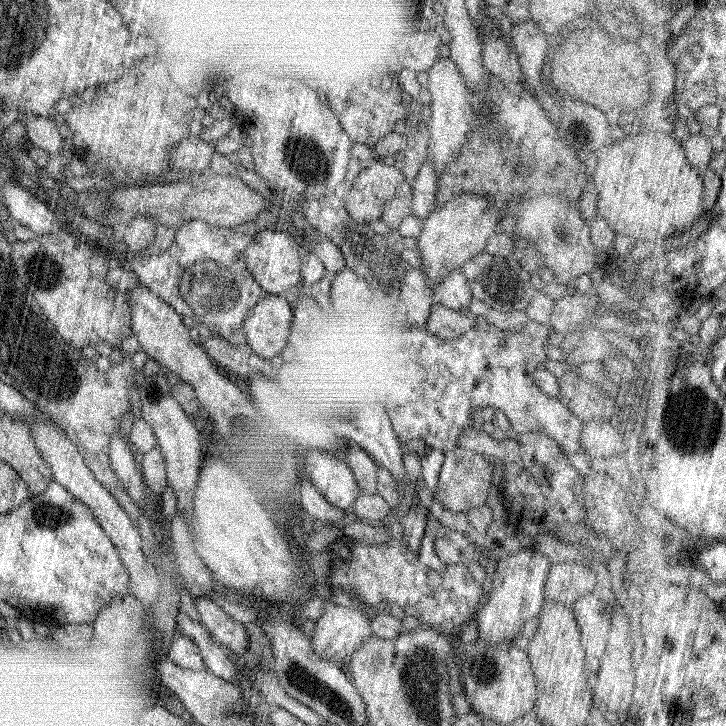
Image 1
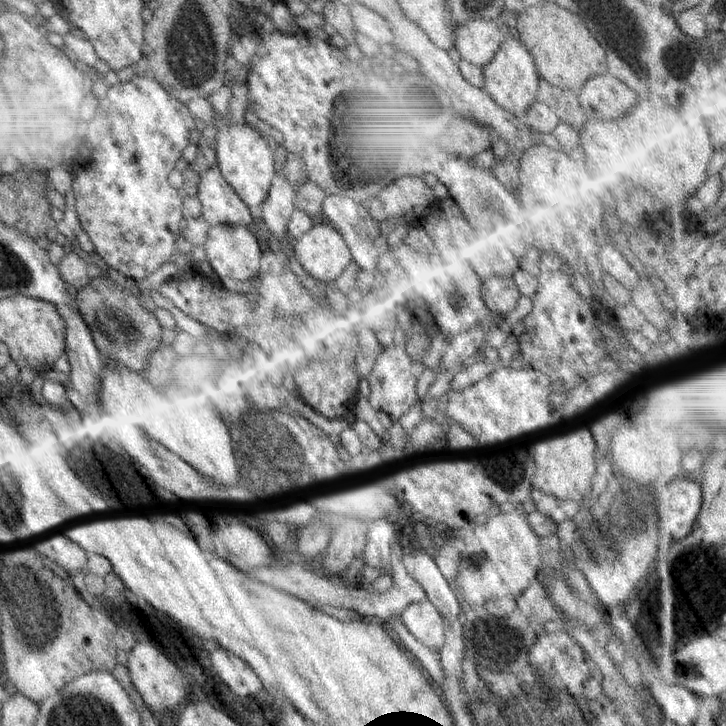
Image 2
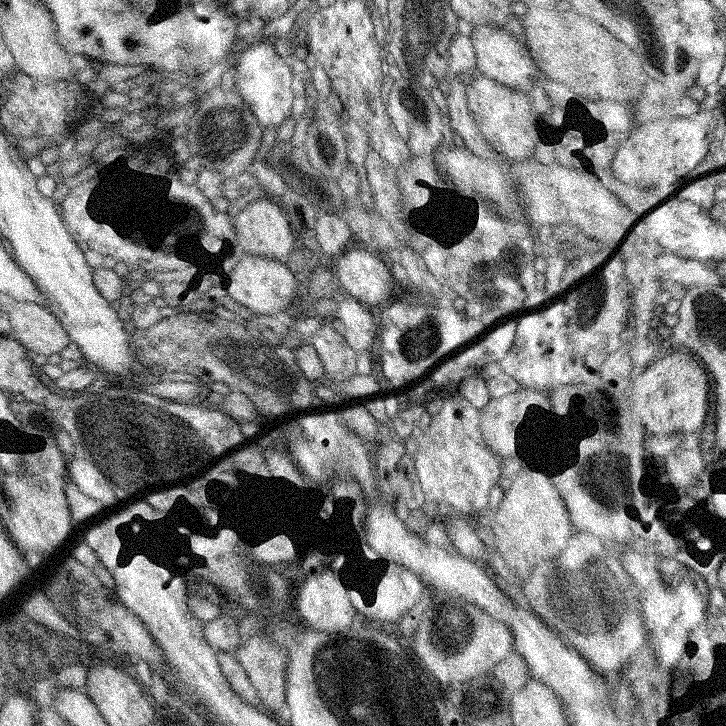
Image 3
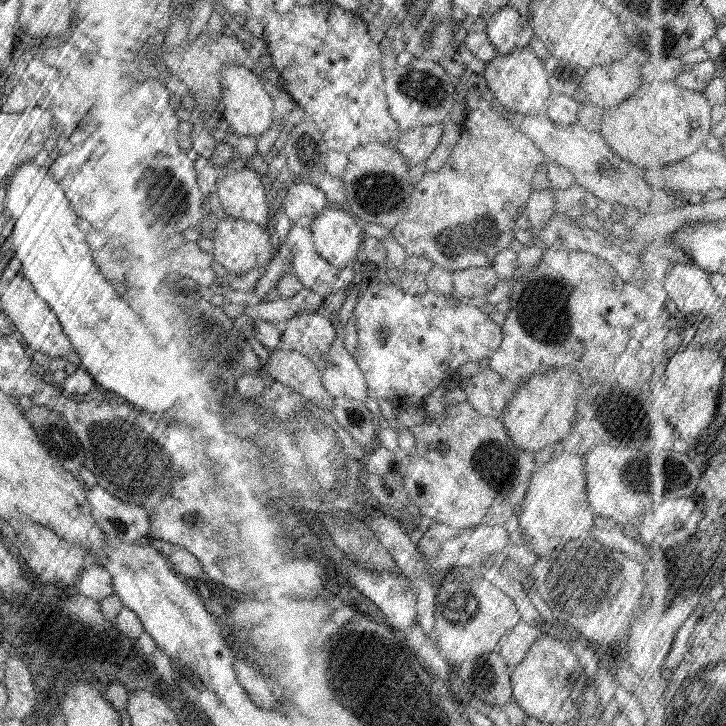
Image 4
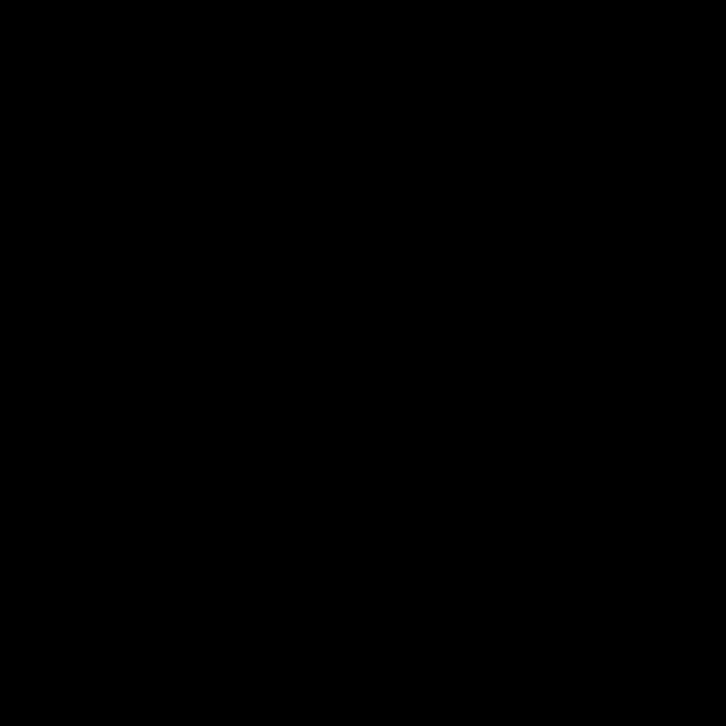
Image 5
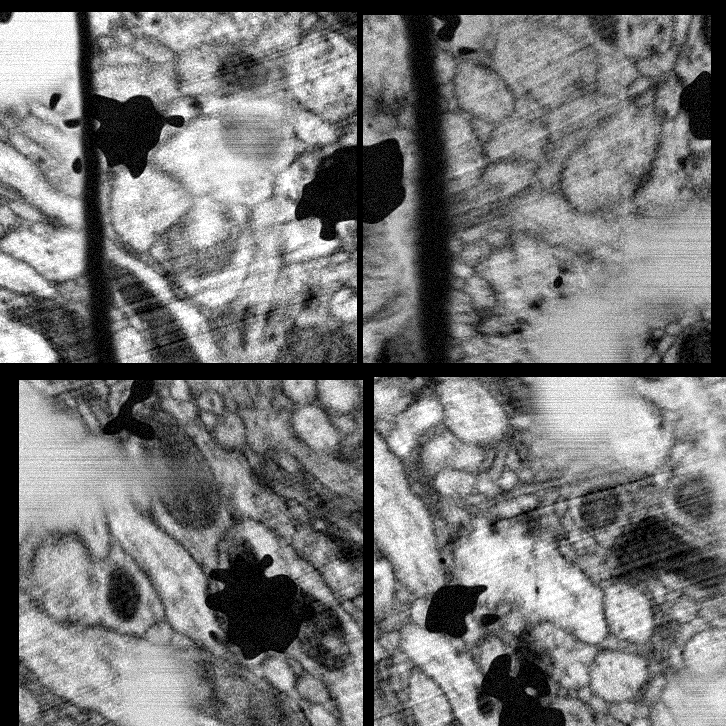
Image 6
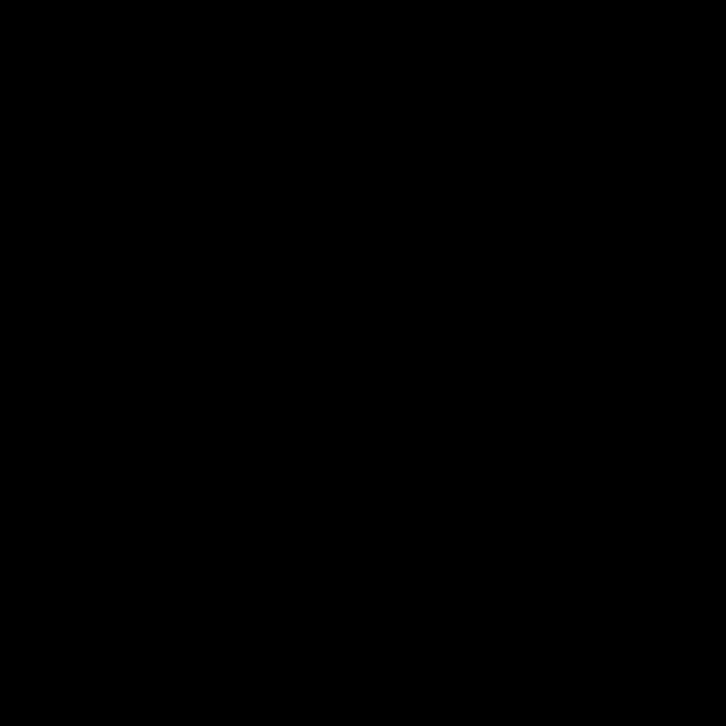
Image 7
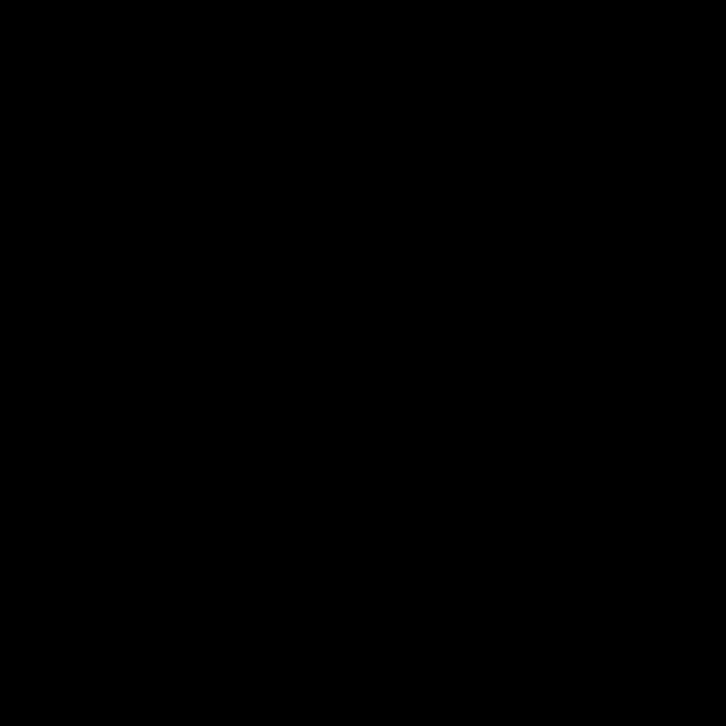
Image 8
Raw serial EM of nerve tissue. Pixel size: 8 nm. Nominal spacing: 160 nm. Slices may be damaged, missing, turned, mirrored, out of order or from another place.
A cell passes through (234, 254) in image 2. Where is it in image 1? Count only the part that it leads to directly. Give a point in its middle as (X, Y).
(267, 330)

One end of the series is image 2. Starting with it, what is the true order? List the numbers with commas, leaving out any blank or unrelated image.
2, 4, 3, 6, 1

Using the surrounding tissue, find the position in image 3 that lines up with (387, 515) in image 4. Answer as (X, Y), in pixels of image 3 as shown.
(388, 508)

